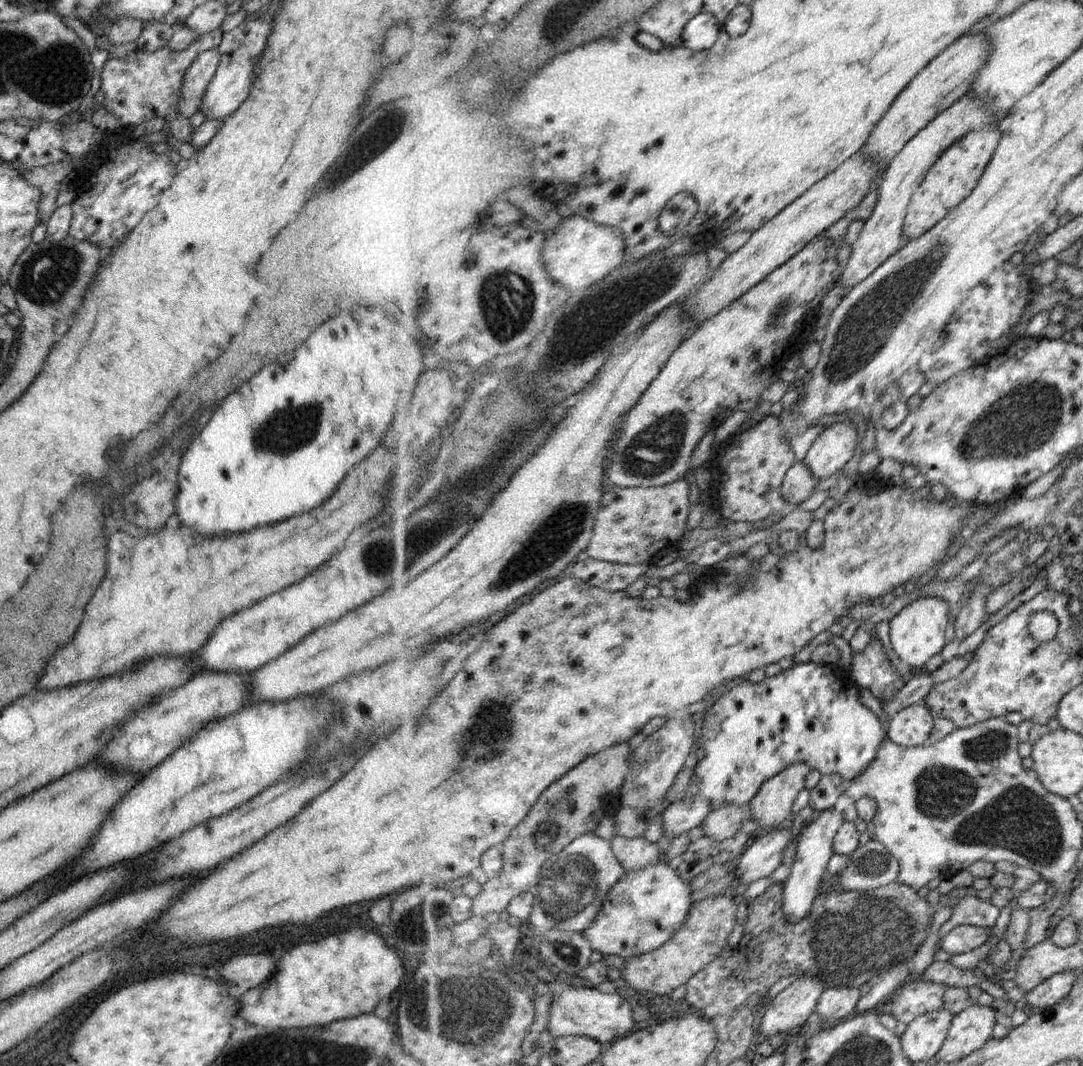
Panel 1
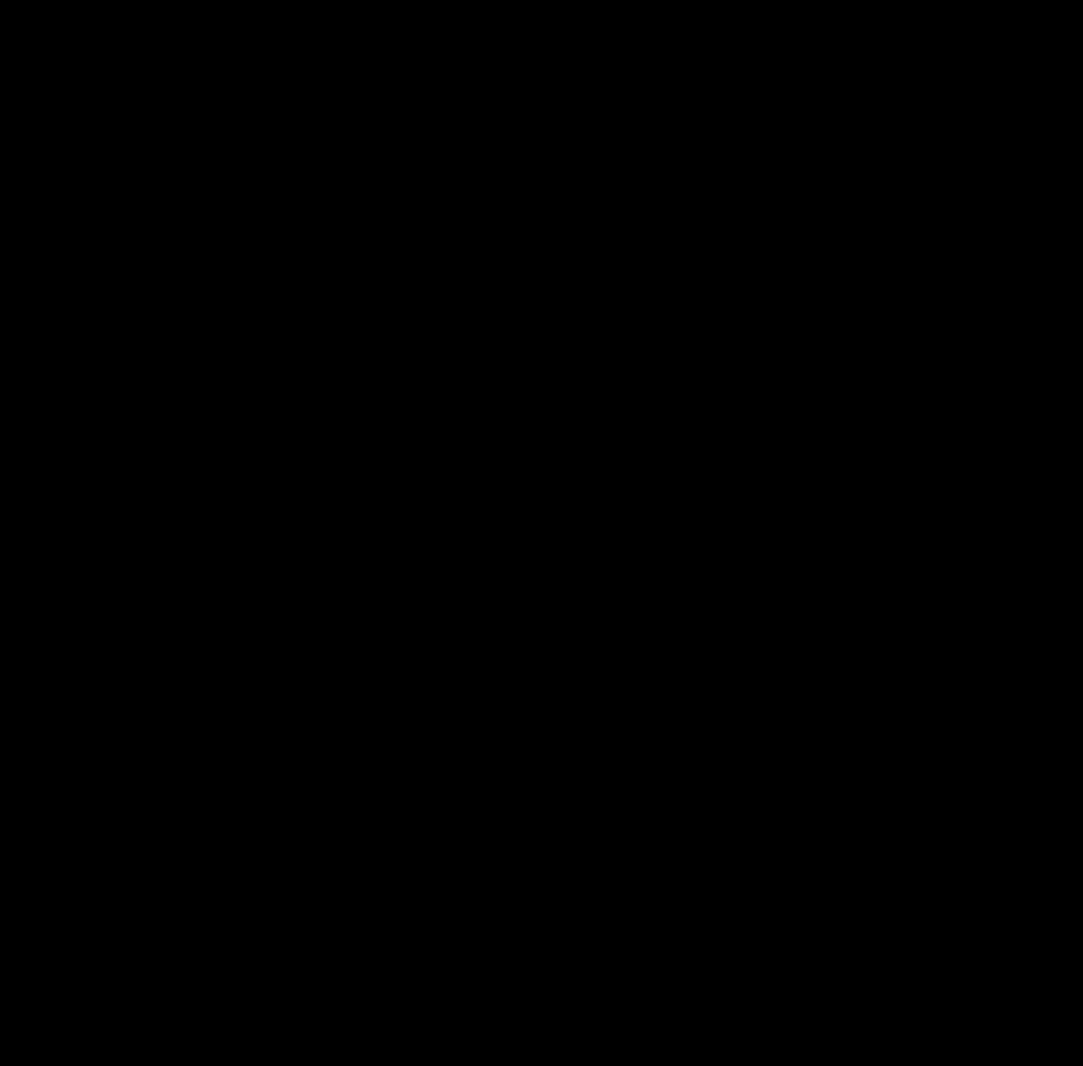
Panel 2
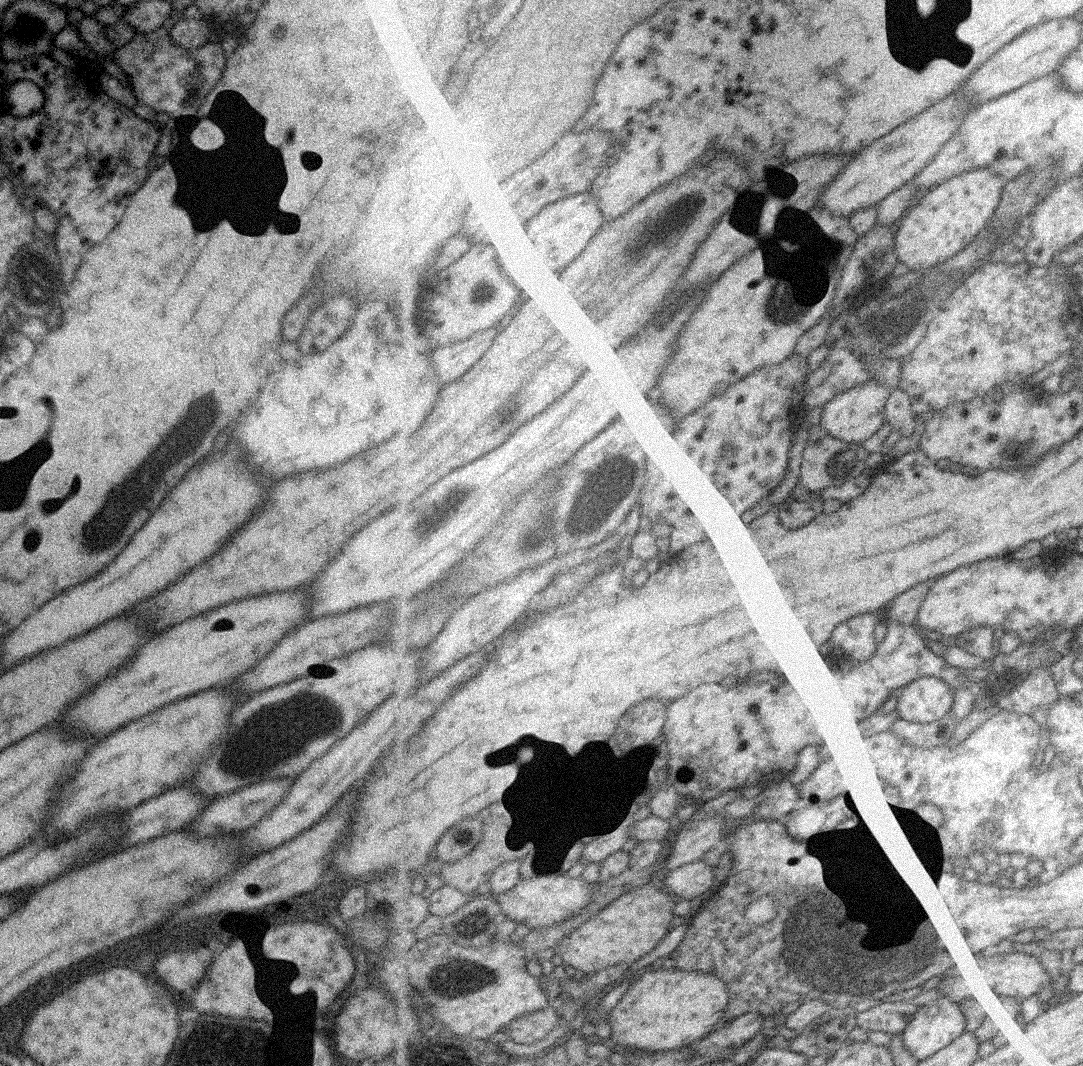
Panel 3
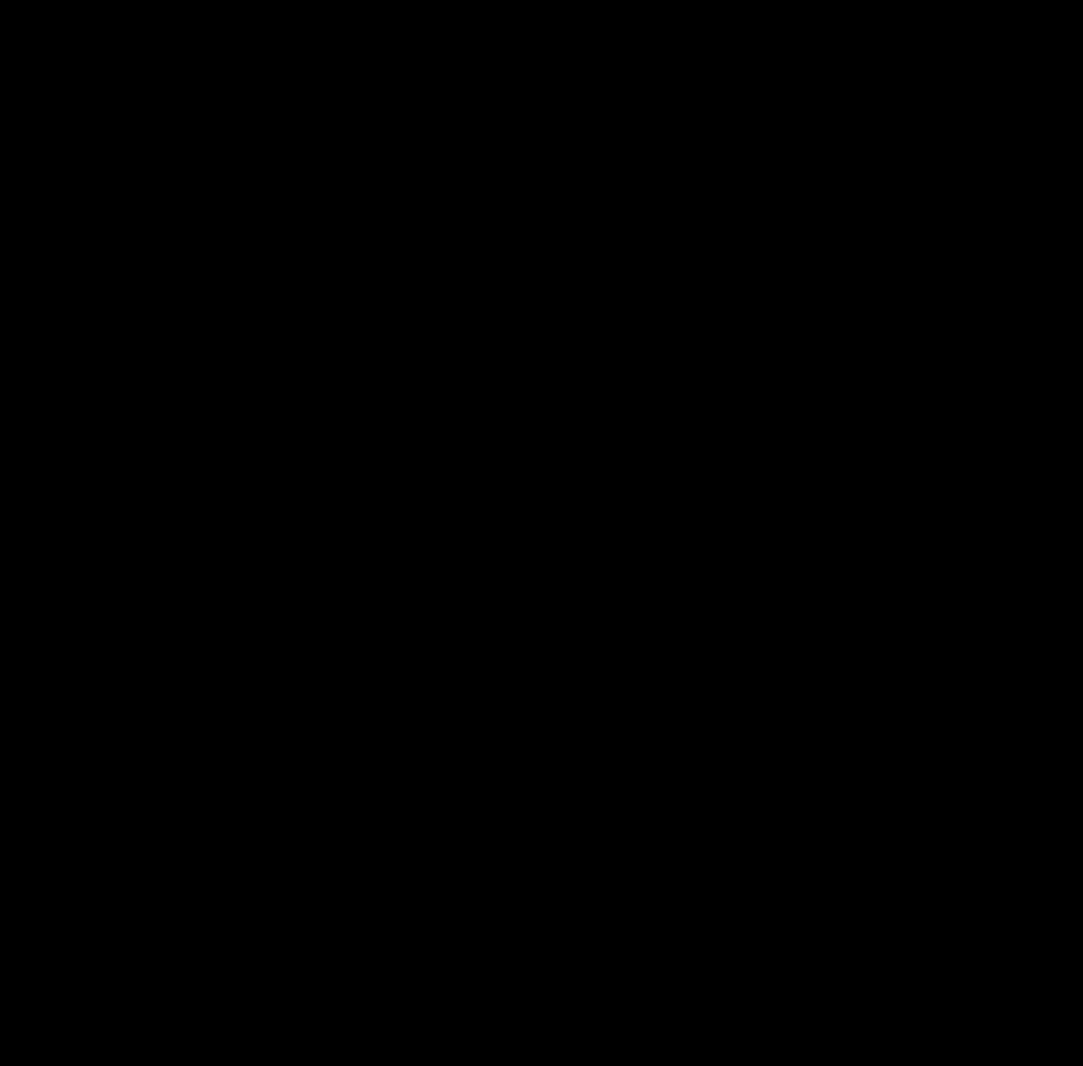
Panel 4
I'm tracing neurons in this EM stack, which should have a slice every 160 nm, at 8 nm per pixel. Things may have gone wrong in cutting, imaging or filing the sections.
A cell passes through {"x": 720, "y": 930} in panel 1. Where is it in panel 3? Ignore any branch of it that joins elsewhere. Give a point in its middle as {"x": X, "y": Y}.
{"x": 628, "y": 929}

